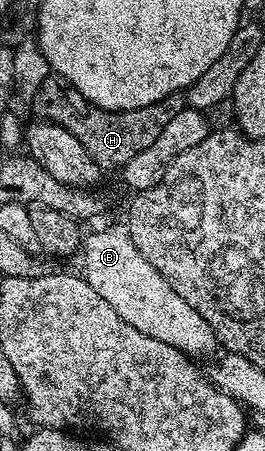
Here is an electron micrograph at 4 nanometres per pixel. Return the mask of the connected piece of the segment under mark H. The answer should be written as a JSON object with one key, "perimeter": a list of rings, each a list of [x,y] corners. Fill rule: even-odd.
{"perimeter":[[[54,74],[41,82],[41,90],[37,90],[33,104],[36,114],[39,115],[36,117],[40,121],[60,124],[65,126],[65,130],[72,132],[81,142],[81,146],[85,146],[89,158],[97,162],[100,170],[124,168],[129,158],[133,158],[133,154],[141,154],[141,150],[146,150],[161,135],[161,130],[165,130],[165,125],[175,115],[181,114],[183,108],[188,107],[186,95],[176,94],[167,96],[153,106],[110,112],[89,102],[68,80]]]}

